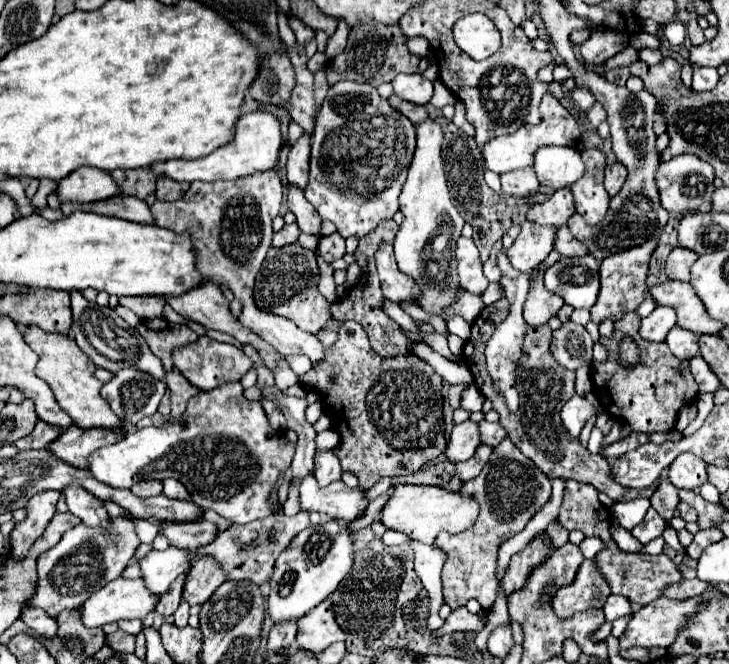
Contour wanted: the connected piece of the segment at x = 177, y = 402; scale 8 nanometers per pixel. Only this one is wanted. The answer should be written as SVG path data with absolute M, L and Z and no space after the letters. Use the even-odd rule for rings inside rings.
M170 371L166 373L166 385L168 389L172 391L172 415L170 415L170 421L172 423L182 423L184 421L184 411L186 411L186 405L190 401L190 397L198 395L200 389L194 387L192 383L188 383L188 379L184 379L180 375L180 371Z

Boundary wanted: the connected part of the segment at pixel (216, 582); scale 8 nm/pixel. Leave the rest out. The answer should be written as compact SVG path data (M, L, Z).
M204 555L192 565L192 569L186 577L186 583L184 583L182 597L190 605L204 603L212 597L216 587L220 587L220 583L224 583L226 579L228 577L226 577L224 569L220 567L220 563L216 559L212 559L210 555Z

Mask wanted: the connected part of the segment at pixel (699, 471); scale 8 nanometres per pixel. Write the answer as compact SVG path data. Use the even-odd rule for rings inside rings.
M680 453L668 469L668 479L672 485L682 489L694 489L698 485L704 485L708 481L706 463L696 459L692 453Z

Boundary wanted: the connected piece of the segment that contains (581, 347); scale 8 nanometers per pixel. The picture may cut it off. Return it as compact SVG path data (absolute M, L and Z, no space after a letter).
M568 321L558 331L554 331L550 349L558 365L576 371L578 367L592 363L592 345L594 343L586 327Z

